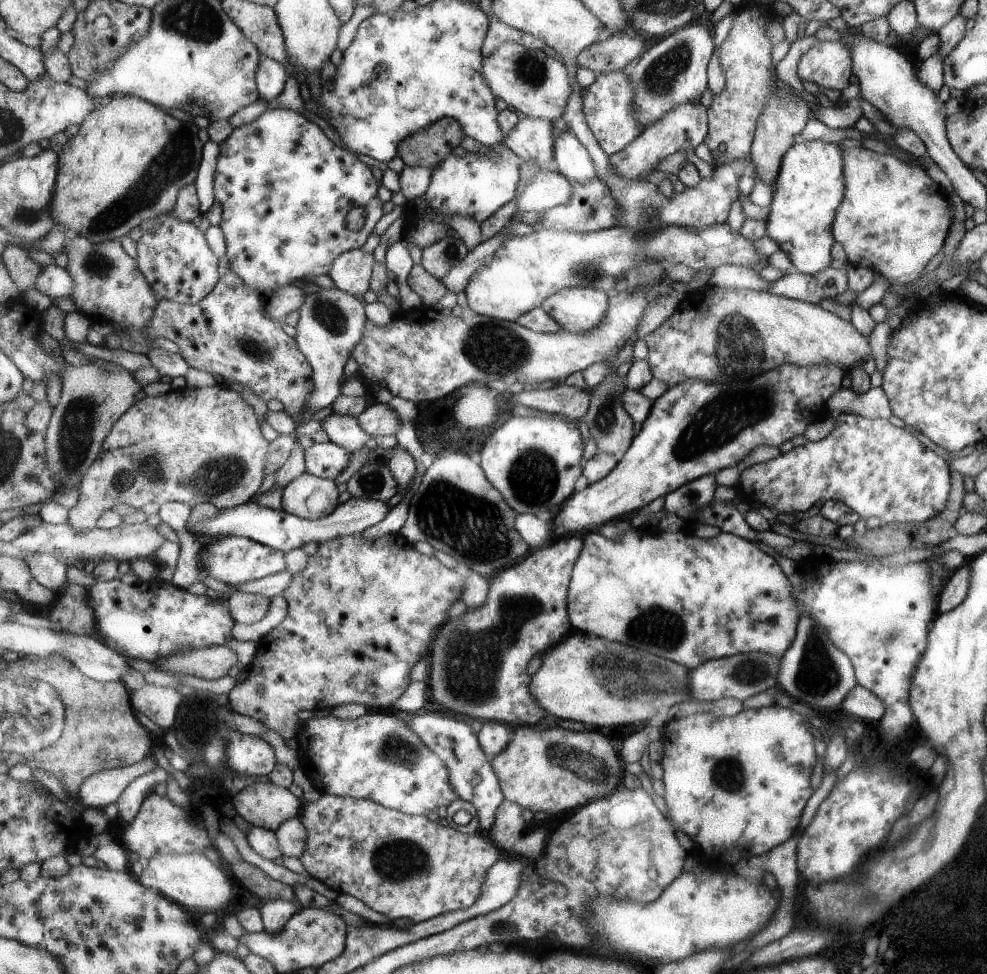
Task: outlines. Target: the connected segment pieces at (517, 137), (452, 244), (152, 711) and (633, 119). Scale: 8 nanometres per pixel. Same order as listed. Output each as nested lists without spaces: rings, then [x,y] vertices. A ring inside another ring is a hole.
[[[523,117],[503,143],[524,161],[536,160],[545,169],[554,155],[554,121]]]
[[[457,235],[445,237],[443,240],[424,248],[421,264],[438,279],[444,279],[459,266],[467,255],[470,248]]]
[[[147,681],[131,694],[132,704],[137,712],[146,715],[165,730],[175,724],[184,696],[174,687],[158,687],[155,681]]]
[[[629,70],[603,73],[585,90],[582,99],[586,121],[609,156],[622,151],[645,130],[638,121],[637,113],[634,112],[634,108],[637,107],[634,102],[635,91],[637,91],[637,85],[630,78]]]

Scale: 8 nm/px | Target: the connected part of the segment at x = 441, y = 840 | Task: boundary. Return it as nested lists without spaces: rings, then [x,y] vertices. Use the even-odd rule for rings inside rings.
[[[323,793],[316,801],[305,802],[300,819],[308,828],[309,838],[307,850],[299,860],[311,877],[337,892],[354,896],[387,916],[390,922],[403,917],[420,923],[440,914],[473,906],[482,895],[483,883],[490,868],[504,855],[486,832],[464,833],[451,826],[442,826],[439,821],[432,822],[425,815],[399,812],[369,799]]]

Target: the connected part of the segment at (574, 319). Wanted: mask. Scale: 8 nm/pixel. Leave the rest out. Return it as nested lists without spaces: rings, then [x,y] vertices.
[[[567,287],[547,298],[542,307],[562,326],[563,331],[598,331],[606,323],[611,294],[589,287]]]

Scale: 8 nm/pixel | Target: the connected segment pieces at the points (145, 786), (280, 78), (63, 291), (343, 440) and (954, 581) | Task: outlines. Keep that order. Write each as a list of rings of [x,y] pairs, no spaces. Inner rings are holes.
[[[165,771],[145,773],[134,780],[119,797],[120,817],[125,826],[136,821],[137,815],[142,808],[143,801],[148,794],[153,792],[153,788],[158,782],[163,780]]]
[[[267,55],[261,56],[256,75],[261,99],[269,102],[279,96],[285,90],[290,75],[283,62]]]
[[[53,264],[43,268],[34,288],[49,296],[51,300],[70,298],[73,301],[75,283],[67,268],[60,268]]]
[[[333,412],[321,421],[329,433],[331,441],[348,450],[351,454],[361,450],[364,445],[372,443],[372,436],[363,430],[358,418]]]
[[[967,559],[954,570],[954,574],[950,576],[950,579],[940,590],[937,596],[939,614],[953,610],[965,600],[969,575],[970,559]]]

